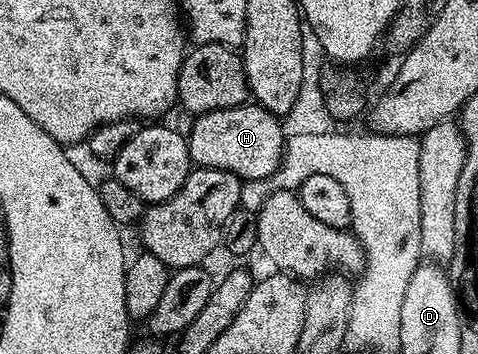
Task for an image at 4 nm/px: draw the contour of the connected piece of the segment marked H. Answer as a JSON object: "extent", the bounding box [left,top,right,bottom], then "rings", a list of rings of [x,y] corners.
{"extent":[186,104,287,182],"rings":[[[245,104],[197,115],[186,143],[195,167],[232,172],[237,178],[251,182],[274,177],[287,153],[286,139],[279,115],[257,104]]]}

